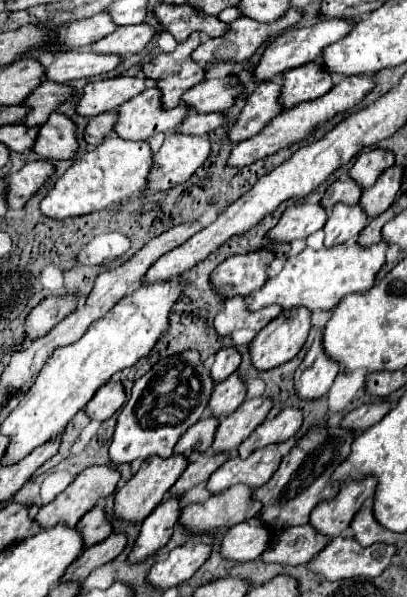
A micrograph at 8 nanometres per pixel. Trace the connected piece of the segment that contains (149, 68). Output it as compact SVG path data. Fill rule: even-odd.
M193 32L191 38L179 42L177 48L169 54L159 54L143 64L141 72L145 78L157 80L157 88L161 92L161 104L165 110L179 106L179 98L191 86L205 78L203 68L199 68L191 60L191 52L199 44L199 32Z

